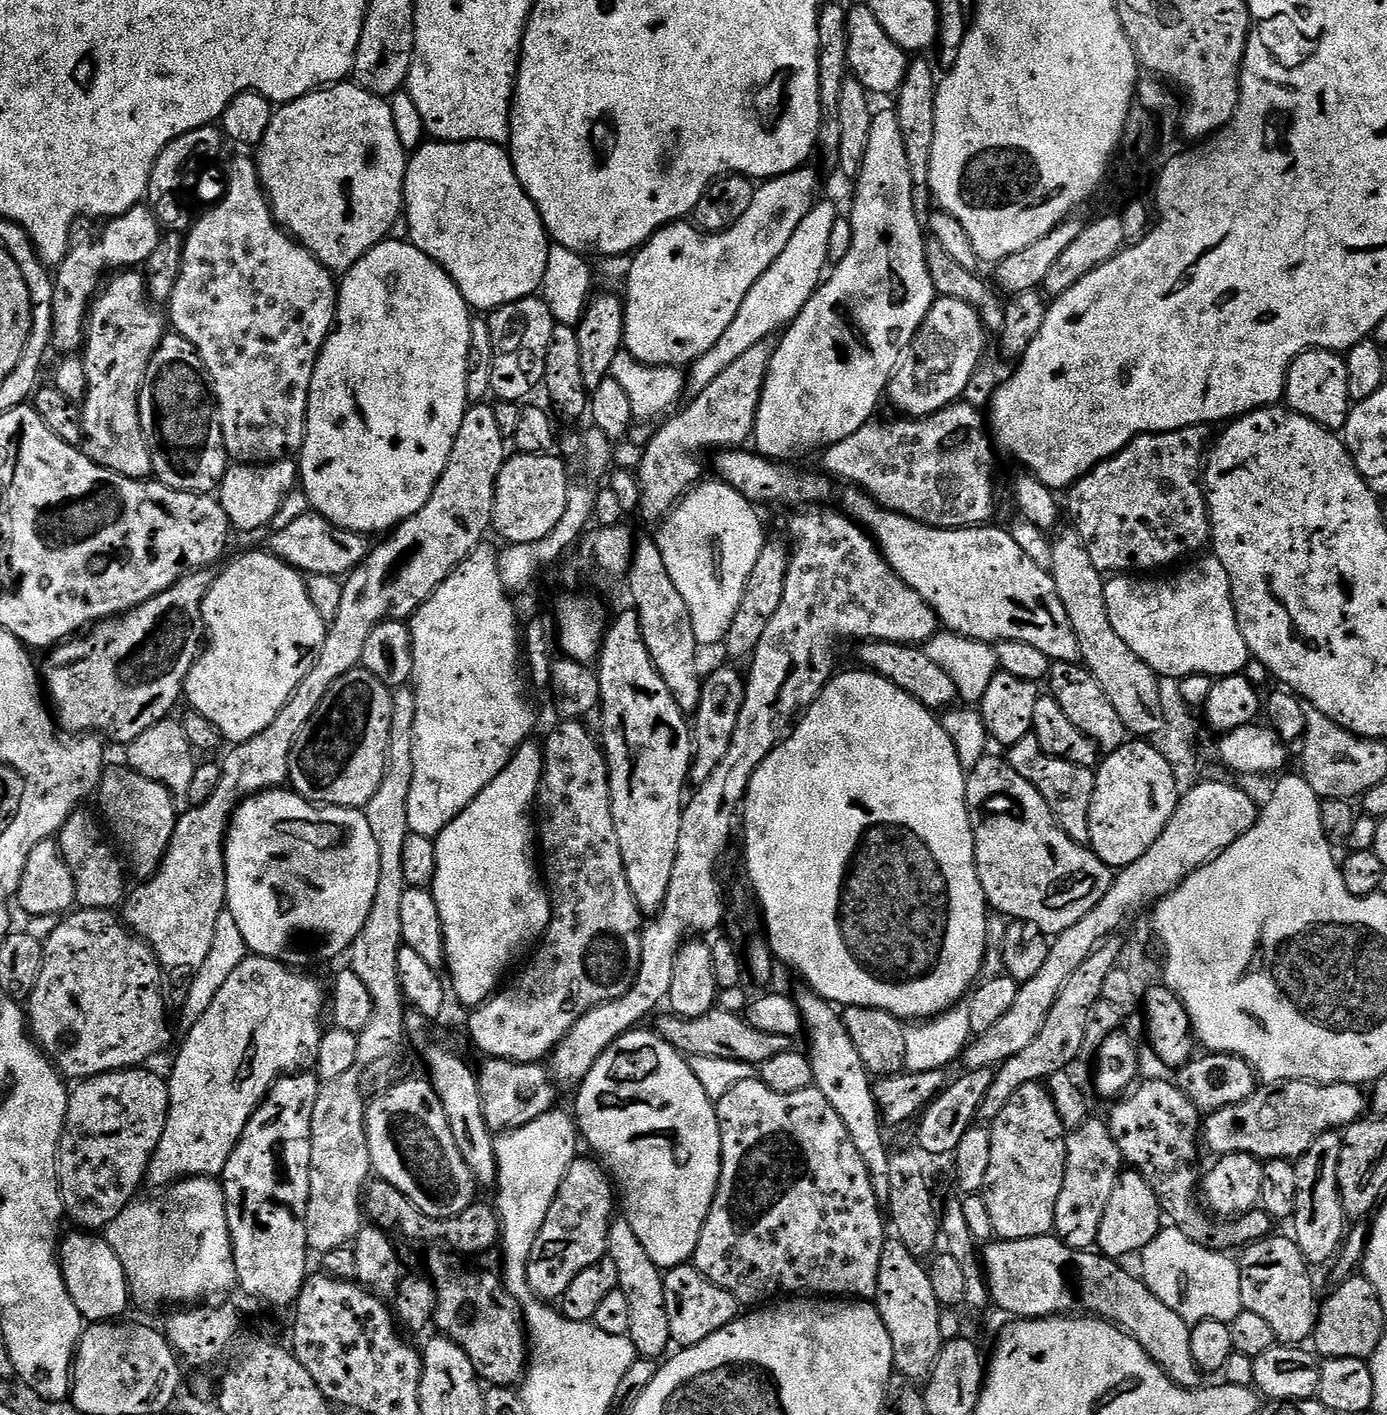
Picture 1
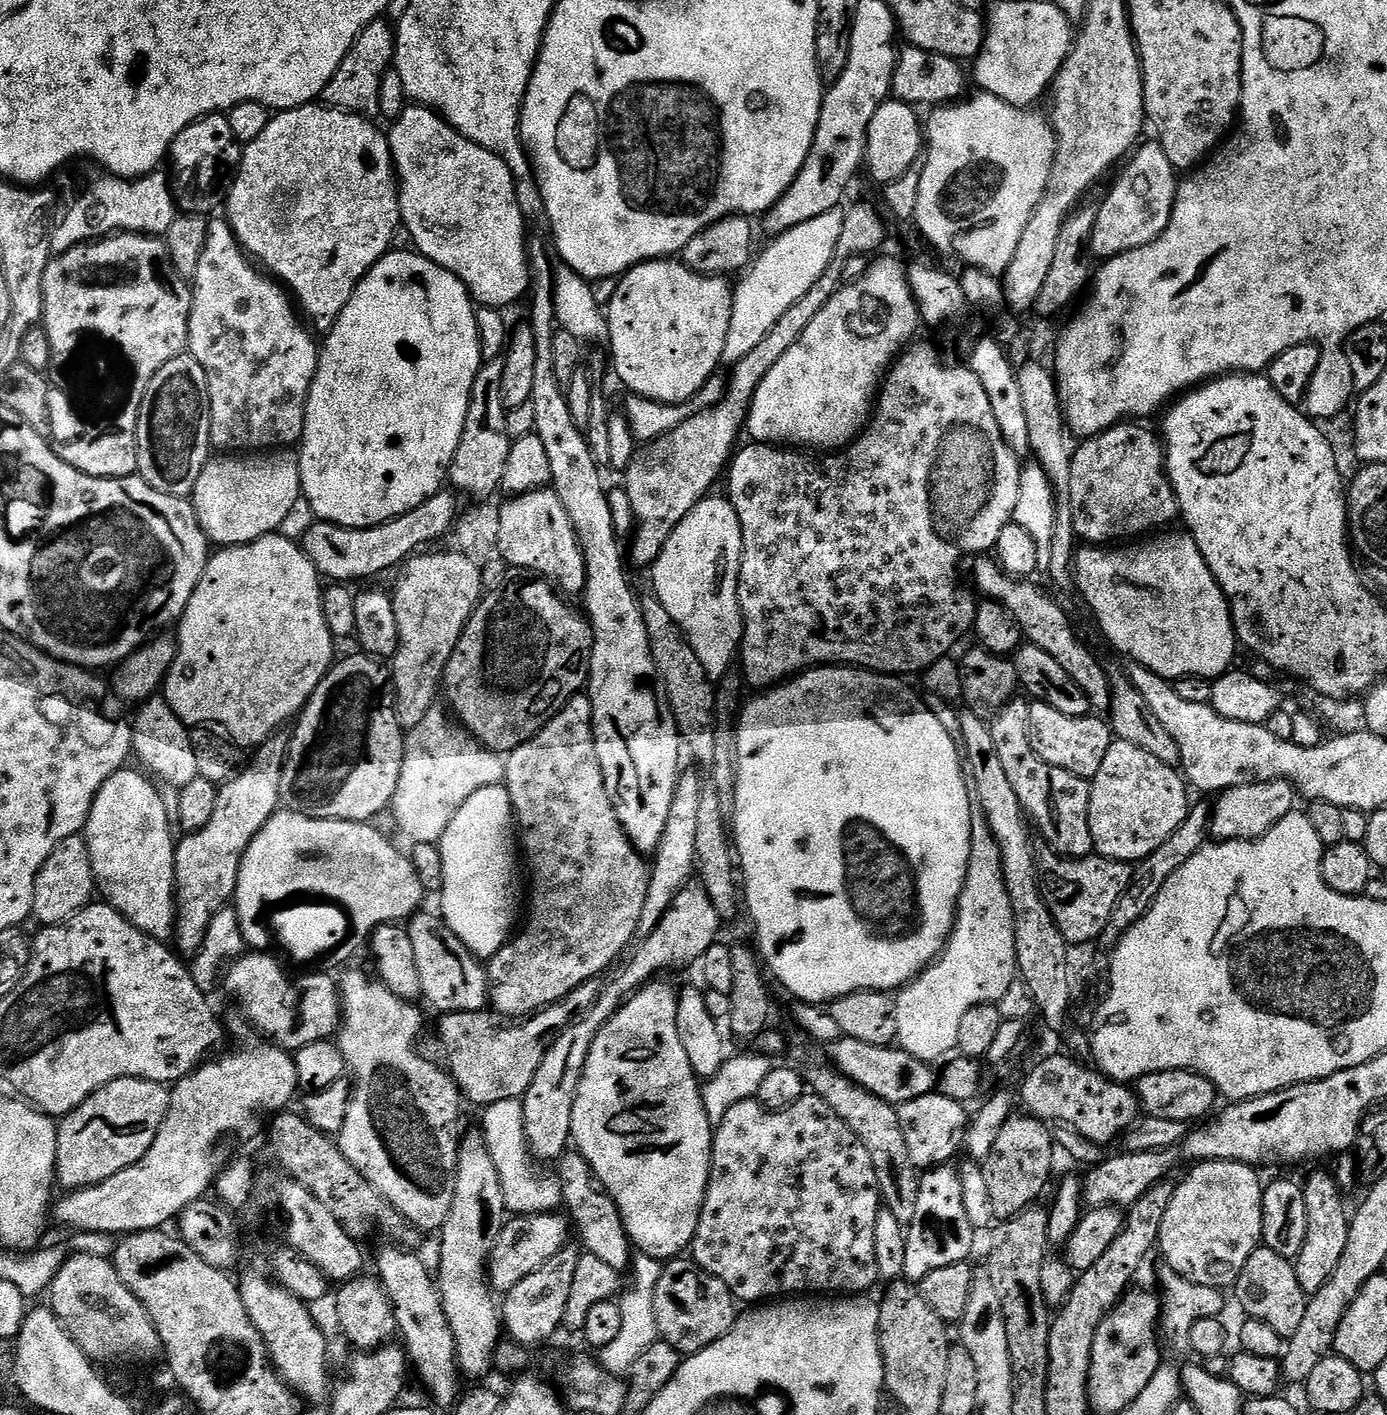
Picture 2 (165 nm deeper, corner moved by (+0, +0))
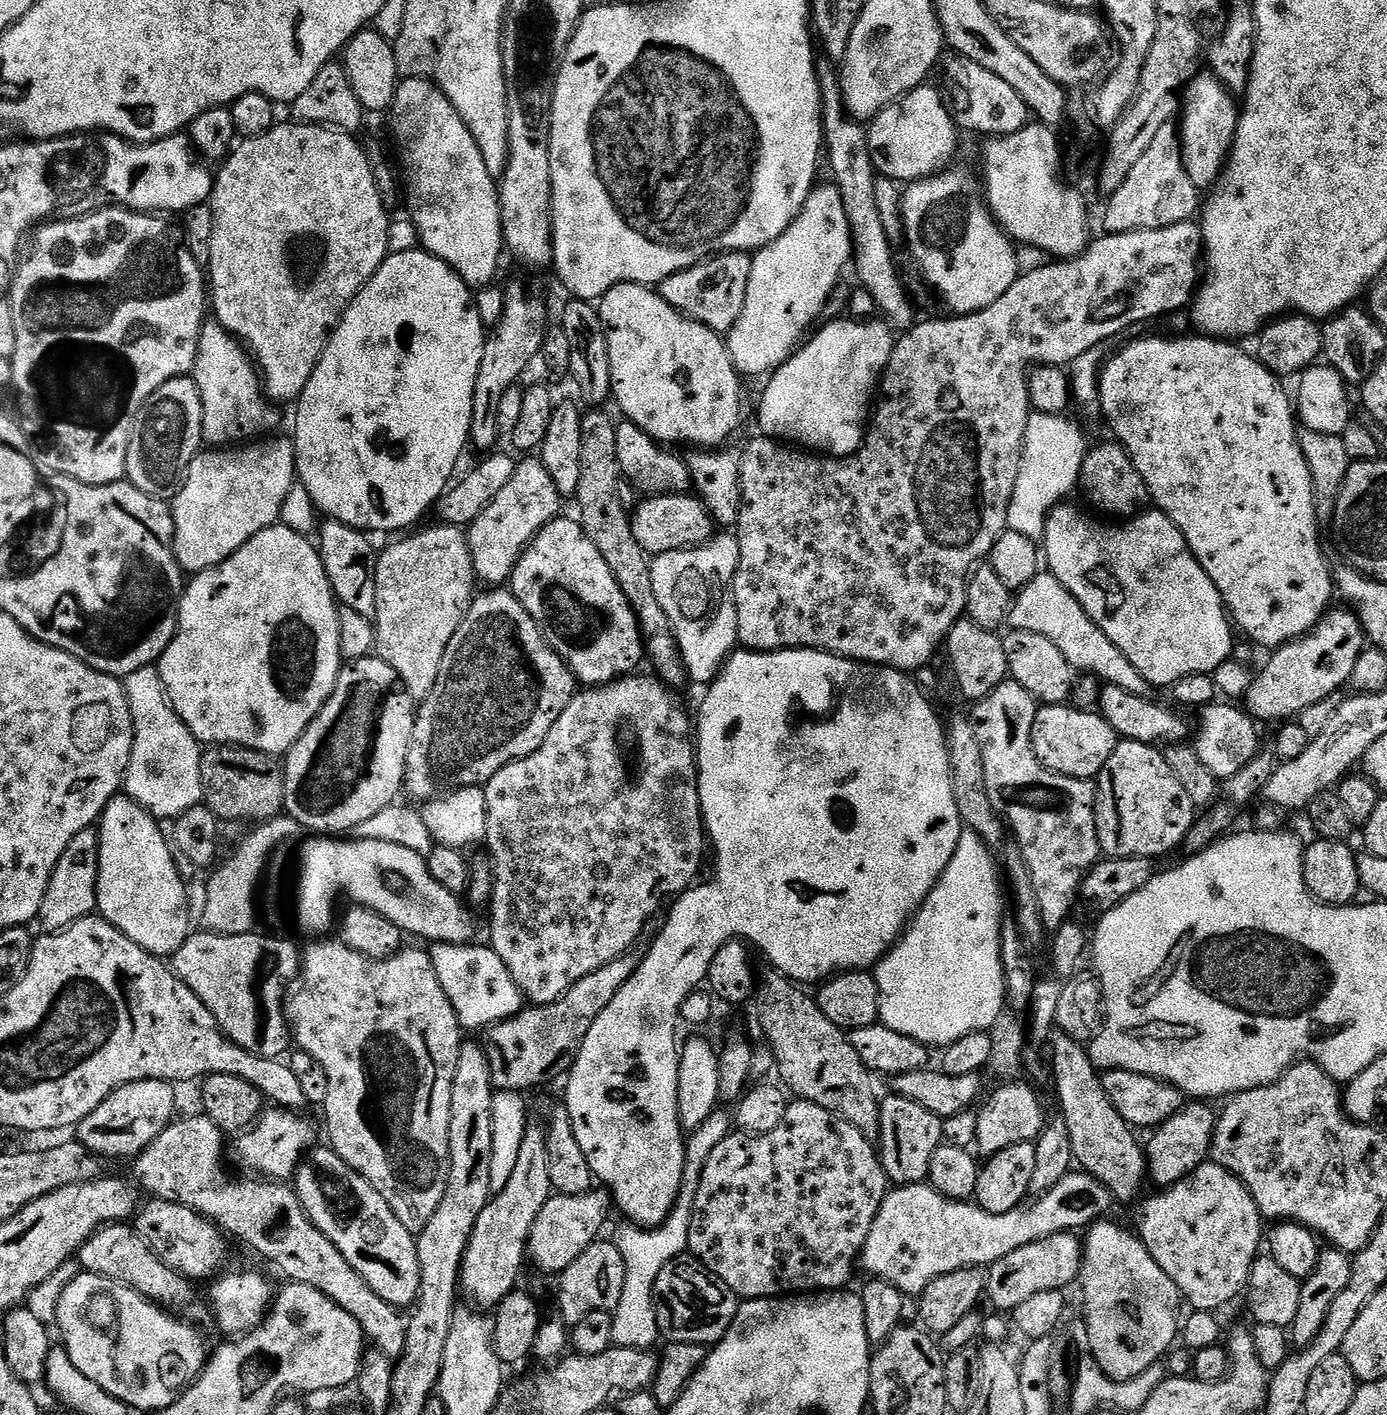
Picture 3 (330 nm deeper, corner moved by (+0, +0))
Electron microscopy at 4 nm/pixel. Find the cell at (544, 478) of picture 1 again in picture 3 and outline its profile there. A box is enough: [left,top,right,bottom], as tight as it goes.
[510,518,646,686]

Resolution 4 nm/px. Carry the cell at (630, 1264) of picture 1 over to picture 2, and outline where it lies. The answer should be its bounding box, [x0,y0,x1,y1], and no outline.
[554,1150,634,1273]

